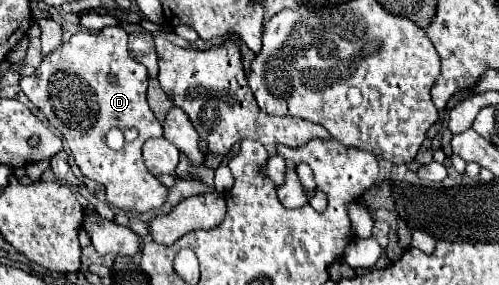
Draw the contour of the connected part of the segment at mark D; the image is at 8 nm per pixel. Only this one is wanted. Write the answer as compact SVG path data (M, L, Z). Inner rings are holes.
M121 26L73 34L69 42L43 58L33 76L21 76L21 90L65 138L81 174L105 186L107 202L127 214L145 214L159 210L169 194L167 186L145 168L141 156L143 142L161 138L163 128L145 98L147 68L129 56L127 36ZM113 126L135 128L139 136L121 150L111 150L105 144L105 134Z

